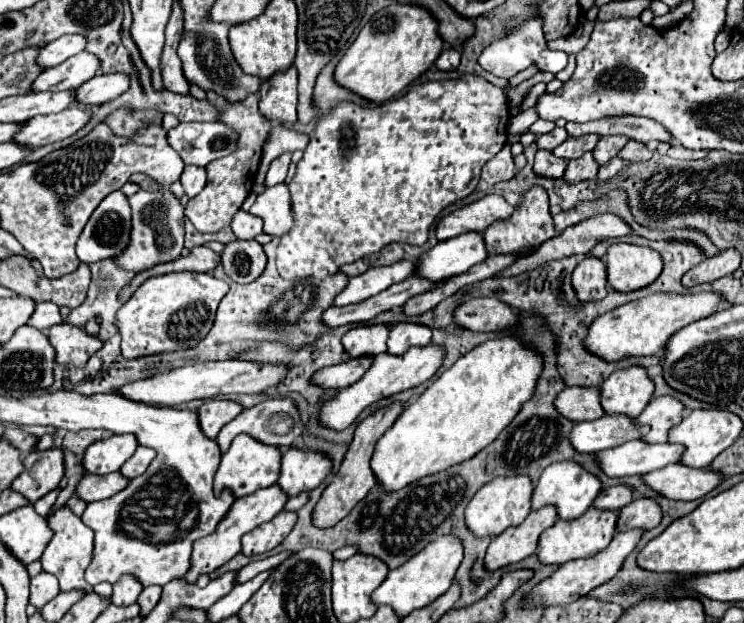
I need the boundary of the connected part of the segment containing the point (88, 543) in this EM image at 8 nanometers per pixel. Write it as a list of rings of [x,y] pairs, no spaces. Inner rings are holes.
[[[66,505],[58,507],[52,515],[48,515],[48,523],[54,531],[54,537],[52,541],[48,543],[48,547],[44,549],[42,557],[40,557],[40,563],[42,563],[42,569],[46,573],[52,573],[58,577],[60,581],[60,589],[62,591],[72,591],[72,589],[84,589],[86,593],[92,591],[92,585],[88,585],[84,581],[84,571],[92,559],[92,539],[94,539],[94,533],[92,529],[88,529],[82,519],[78,515],[74,515]]]

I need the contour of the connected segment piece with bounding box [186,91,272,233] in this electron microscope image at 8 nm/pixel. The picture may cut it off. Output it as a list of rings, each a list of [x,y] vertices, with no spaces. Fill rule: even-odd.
[[[206,91],[206,97],[216,109],[220,109],[218,123],[230,125],[230,129],[234,129],[238,133],[236,153],[230,153],[228,157],[222,157],[222,159],[208,163],[206,165],[206,171],[208,171],[206,187],[202,189],[202,193],[198,193],[194,199],[190,199],[186,203],[186,217],[192,221],[192,225],[200,233],[216,233],[224,227],[230,227],[234,213],[242,207],[244,199],[252,191],[256,167],[258,167],[260,155],[262,155],[262,145],[264,145],[272,125],[258,111],[258,95],[256,93],[250,93],[244,101],[236,101],[236,103],[234,101],[228,103],[226,97],[220,97],[218,93],[212,93],[212,91]]]

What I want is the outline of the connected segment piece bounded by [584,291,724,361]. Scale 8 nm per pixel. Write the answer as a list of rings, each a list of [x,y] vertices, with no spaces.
[[[700,291],[700,293],[650,293],[648,297],[626,303],[610,313],[600,315],[588,331],[584,345],[590,353],[606,359],[618,361],[628,355],[660,355],[664,349],[664,341],[672,337],[672,333],[680,331],[684,325],[704,319],[716,313],[724,305],[724,297],[718,291]]]

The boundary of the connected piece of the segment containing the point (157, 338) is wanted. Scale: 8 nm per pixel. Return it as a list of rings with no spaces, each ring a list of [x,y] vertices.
[[[168,273],[150,277],[118,309],[116,327],[126,359],[150,353],[168,353],[196,347],[212,329],[218,303],[228,293],[228,283],[206,273]]]

